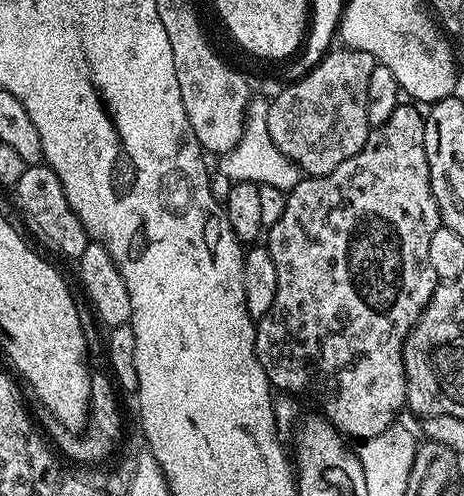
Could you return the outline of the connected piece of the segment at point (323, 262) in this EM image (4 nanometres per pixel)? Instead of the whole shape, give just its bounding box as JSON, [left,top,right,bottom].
[254,103,442,442]

